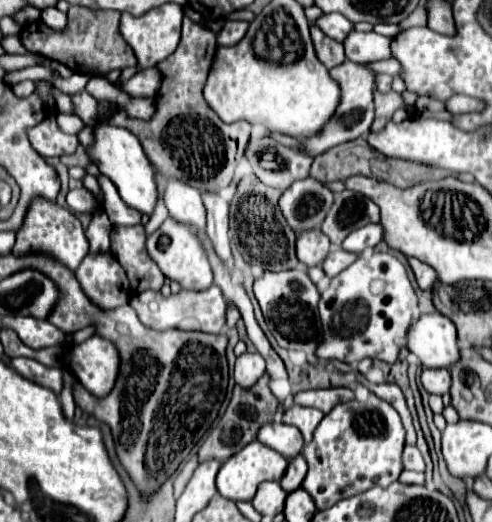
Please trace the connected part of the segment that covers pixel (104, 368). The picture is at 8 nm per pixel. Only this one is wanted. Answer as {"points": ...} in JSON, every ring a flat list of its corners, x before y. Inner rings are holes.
{"points":[[90,337,74,345,66,355,72,375,98,399,106,397,118,377,120,353,116,345,104,337]]}

